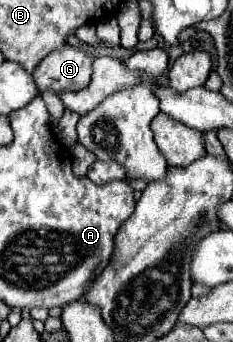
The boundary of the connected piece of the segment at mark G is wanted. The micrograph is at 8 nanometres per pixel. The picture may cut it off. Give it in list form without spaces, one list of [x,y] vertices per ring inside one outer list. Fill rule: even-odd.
[[[64,44],[46,56],[32,76],[40,92],[54,90],[60,94],[62,90],[82,90],[90,84],[92,62],[94,56],[84,48]]]

